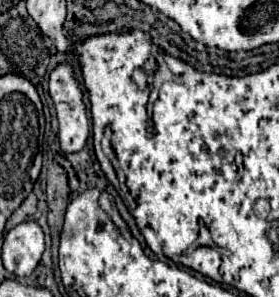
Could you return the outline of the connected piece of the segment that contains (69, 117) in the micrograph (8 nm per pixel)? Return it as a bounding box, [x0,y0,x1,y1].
[49,63,89,151]

